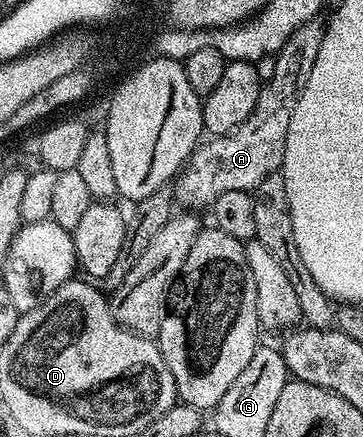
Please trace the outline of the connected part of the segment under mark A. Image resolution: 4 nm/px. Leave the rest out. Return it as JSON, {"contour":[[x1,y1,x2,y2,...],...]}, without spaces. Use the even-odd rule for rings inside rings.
{"contour":[[314,19,303,27,299,27,287,39,281,50,272,58,273,74,264,78,259,91,259,103,255,103,255,111,235,127,235,131,224,133,221,137,213,137,204,143,198,144,192,157,185,162,179,176,175,181,175,201,178,206,188,207,193,211,201,211,201,208,211,207,219,195,226,191,250,191,256,189,267,175,278,172,283,163,283,155,287,147,287,127,291,127,291,115,295,115,295,103,299,103,303,87,307,83,307,75,311,75,311,67,315,67,315,55,319,55,319,47,323,43,325,30,322,22]]}

